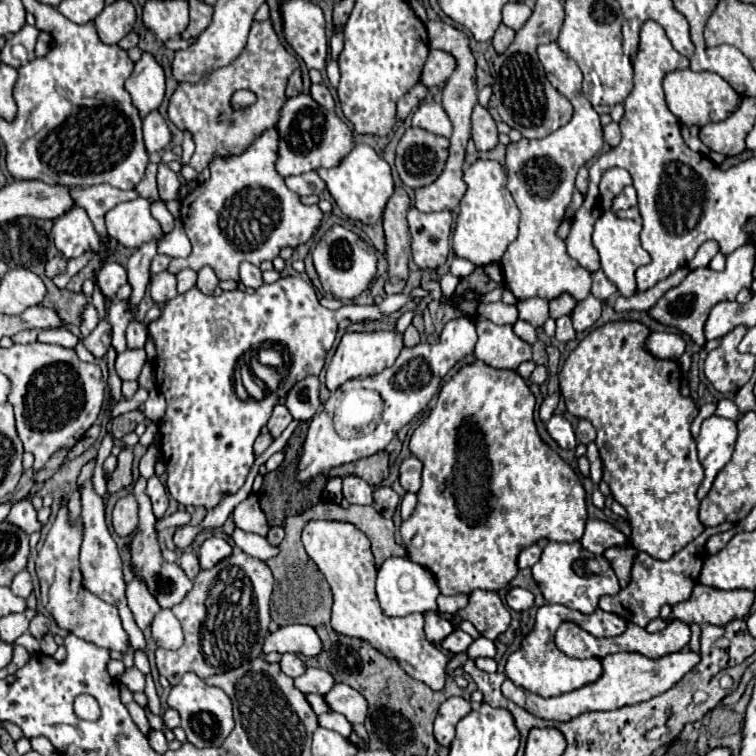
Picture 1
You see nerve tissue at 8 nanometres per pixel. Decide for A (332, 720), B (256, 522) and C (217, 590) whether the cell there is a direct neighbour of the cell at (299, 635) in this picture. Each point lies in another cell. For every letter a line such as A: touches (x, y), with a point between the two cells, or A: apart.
A: apart
B: apart
C: touches (264, 643)

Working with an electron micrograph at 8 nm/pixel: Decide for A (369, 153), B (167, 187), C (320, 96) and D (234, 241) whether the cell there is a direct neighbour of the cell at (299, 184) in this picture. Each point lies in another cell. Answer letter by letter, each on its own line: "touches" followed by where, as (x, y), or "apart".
A: touches (321, 178)
B: apart
C: apart
D: touches (291, 189)

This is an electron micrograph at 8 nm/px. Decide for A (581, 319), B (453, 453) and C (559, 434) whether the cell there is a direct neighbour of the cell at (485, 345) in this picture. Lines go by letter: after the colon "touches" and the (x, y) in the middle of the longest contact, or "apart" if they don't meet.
A: apart
B: touches (495, 367)
C: apart

